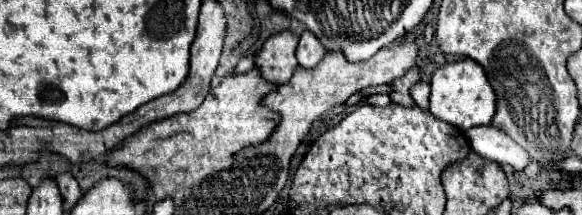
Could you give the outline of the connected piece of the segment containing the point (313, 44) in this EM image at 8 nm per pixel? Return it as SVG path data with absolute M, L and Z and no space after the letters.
M308 30L302 32L298 48L296 48L296 60L302 68L312 68L324 58L326 50L320 46L320 40L316 40L314 34L308 34Z

